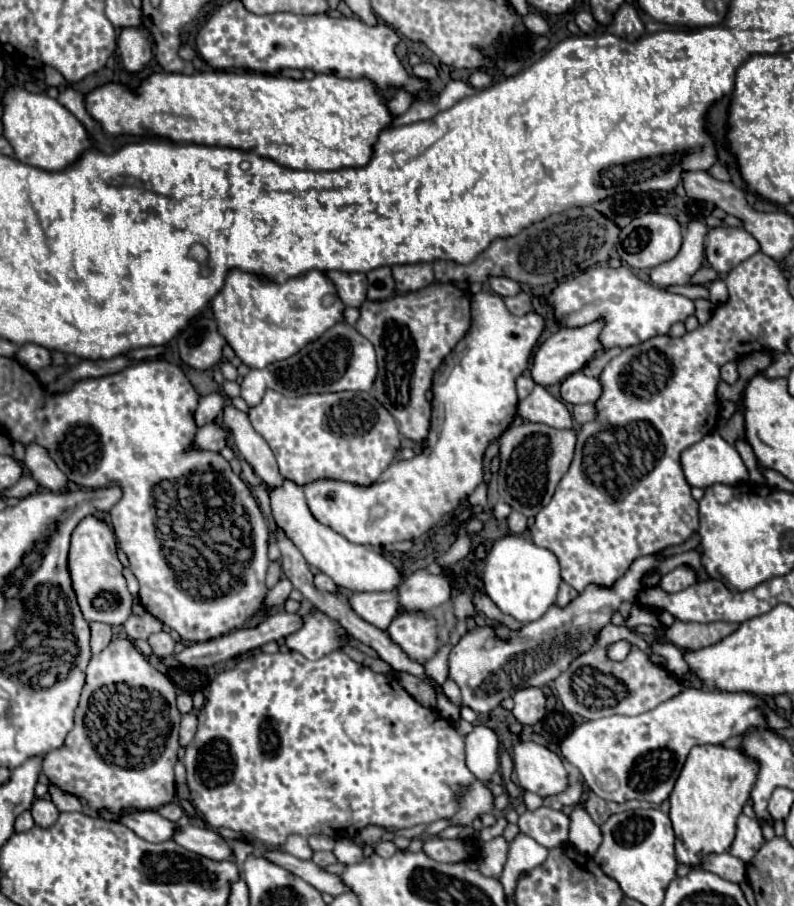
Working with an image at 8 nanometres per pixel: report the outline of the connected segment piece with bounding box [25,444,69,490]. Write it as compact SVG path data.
M31 444L27 446L25 452L25 466L29 468L31 476L39 482L41 488L45 490L67 490L67 476L55 466L55 462L49 458L49 454L37 446Z

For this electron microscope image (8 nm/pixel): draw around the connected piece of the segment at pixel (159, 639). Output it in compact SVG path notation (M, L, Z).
M157 632L157 634L151 634L147 642L149 642L153 654L157 654L157 656L163 656L163 658L165 658L165 656L171 656L171 654L173 654L175 642L173 642L173 638L169 636L169 632Z

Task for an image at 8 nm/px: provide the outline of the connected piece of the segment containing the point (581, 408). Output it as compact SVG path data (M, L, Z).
M577 404L577 406L573 406L571 414L577 424L585 424L595 418L595 406L593 404Z

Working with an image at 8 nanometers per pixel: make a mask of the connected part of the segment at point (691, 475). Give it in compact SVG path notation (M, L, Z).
M717 432L707 434L707 438L703 438L701 442L683 450L681 466L683 466L683 474L687 478L687 484L693 486L693 488L707 488L707 486L713 486L713 484L735 486L739 482L749 480L749 472L747 472L741 456L739 456L739 452L735 450L735 446L727 444Z

